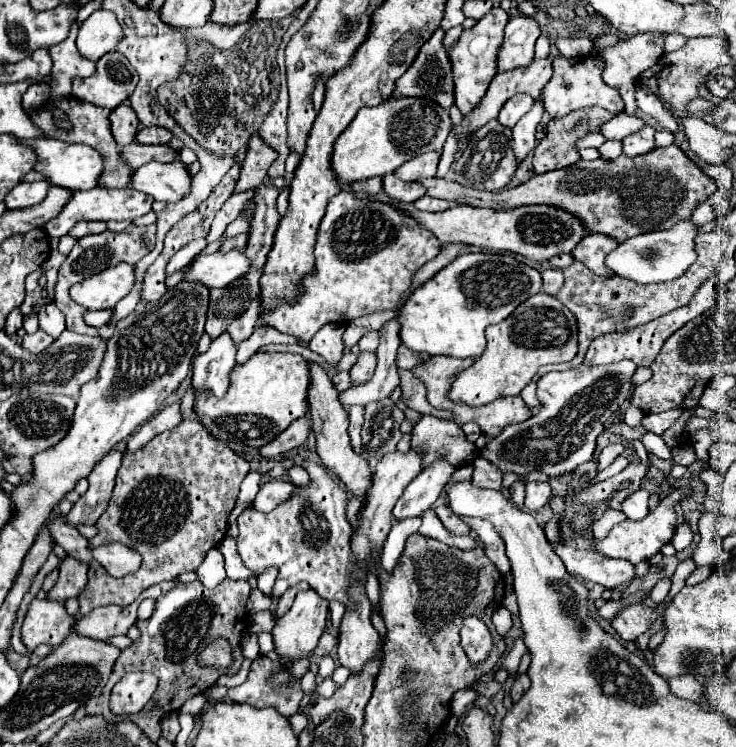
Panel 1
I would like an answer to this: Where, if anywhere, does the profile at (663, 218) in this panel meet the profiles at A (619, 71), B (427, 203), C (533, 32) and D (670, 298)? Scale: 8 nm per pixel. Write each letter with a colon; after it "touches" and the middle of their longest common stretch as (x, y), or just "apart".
A: apart
B: touches (440, 198)
C: apart
D: apart

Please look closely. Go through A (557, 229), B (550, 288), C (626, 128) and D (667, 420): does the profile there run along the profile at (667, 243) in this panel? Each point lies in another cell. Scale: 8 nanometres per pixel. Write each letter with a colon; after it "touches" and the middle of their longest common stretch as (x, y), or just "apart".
A: apart
B: apart
C: apart
D: apart

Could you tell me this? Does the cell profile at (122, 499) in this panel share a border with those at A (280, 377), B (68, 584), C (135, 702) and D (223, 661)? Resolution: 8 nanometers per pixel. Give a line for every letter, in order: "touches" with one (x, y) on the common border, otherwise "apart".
A: touches (211, 433)
B: touches (85, 584)
C: apart
D: apart

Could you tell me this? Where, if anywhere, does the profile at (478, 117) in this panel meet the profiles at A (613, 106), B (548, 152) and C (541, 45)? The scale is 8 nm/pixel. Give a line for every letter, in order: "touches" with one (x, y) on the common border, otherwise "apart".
A: touches (549, 80)
B: apart
C: touches (541, 58)

